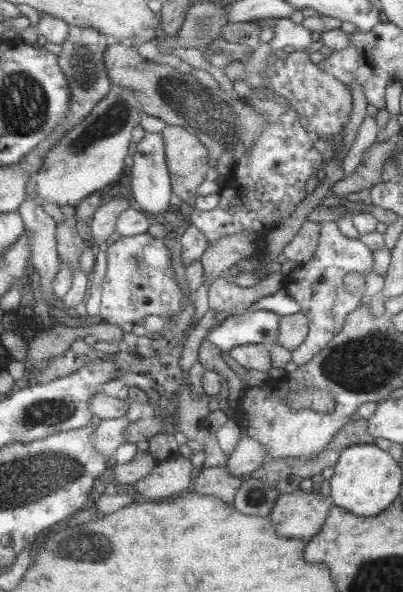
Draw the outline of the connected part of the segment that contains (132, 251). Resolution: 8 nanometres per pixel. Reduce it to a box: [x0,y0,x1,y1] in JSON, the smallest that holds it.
[102,232,190,336]

